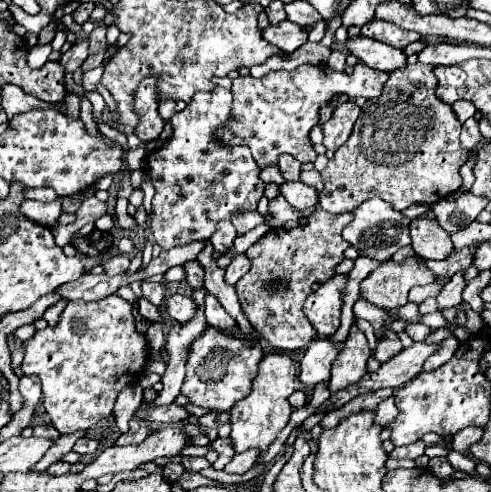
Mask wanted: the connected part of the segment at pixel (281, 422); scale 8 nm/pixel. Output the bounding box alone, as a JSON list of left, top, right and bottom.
[230,354,296,458]

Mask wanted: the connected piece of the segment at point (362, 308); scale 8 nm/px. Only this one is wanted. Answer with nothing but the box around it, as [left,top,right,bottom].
[354,298,394,340]

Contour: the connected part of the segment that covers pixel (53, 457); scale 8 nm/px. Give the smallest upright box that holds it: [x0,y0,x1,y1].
[32,432,86,470]

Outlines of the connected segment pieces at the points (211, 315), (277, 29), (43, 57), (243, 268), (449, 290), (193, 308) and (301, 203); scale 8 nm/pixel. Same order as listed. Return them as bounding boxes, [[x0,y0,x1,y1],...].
[[206,294,234,332],[262,20,308,54],[28,46,52,68],[226,254,250,286],[436,272,464,310],[166,294,198,322],[280,182,318,212]]

